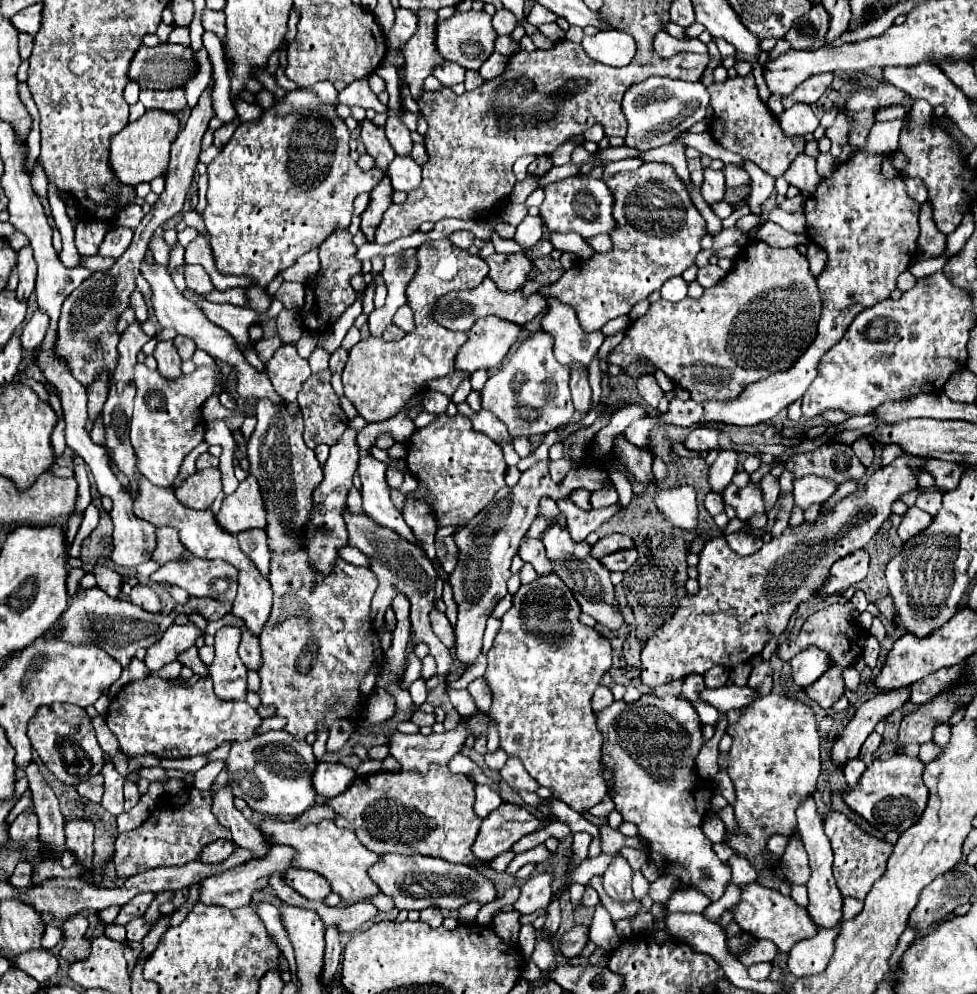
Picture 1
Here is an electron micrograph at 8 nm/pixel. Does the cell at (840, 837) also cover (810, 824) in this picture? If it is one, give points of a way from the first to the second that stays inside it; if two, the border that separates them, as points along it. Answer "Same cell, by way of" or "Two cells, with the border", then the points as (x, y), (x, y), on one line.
Two cells, with the border (823, 819), (824, 832), (829, 841), (831, 841), (831, 849), (833, 849), (833, 875), (835, 881), (837, 881), (837, 887), (841, 890), (844, 898)

